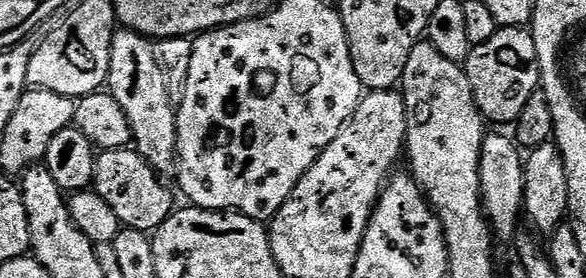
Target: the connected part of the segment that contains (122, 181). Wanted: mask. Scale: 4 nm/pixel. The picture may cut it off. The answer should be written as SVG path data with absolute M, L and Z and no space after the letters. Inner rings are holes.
M134 148L106 150L97 153L92 186L114 208L121 227L155 232L174 213L172 194L160 178L163 177Z

